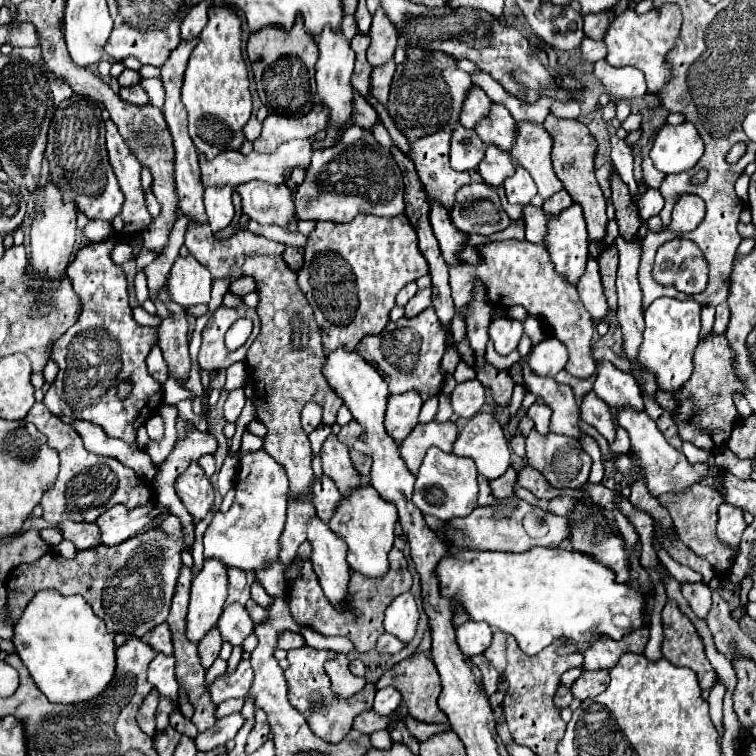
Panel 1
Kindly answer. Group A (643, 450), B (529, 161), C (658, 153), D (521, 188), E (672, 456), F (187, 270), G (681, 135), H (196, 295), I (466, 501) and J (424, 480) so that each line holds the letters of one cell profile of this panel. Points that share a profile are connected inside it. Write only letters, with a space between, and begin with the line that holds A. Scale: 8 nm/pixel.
A E
B
C G
D
F H
I J

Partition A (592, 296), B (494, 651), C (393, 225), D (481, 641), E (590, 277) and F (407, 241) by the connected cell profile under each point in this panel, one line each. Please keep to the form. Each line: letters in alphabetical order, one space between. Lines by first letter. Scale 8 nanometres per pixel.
A E
B
C F
D

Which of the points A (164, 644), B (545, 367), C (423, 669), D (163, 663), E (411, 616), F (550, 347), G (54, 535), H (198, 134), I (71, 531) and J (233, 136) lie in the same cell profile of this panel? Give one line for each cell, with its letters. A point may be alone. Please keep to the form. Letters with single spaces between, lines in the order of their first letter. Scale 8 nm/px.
A
B F
C
D
E
G
H J
I

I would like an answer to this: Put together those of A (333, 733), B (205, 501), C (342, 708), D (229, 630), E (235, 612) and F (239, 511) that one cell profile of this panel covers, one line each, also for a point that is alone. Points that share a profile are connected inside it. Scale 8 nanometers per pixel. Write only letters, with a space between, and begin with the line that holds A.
A C
B
D E
F

